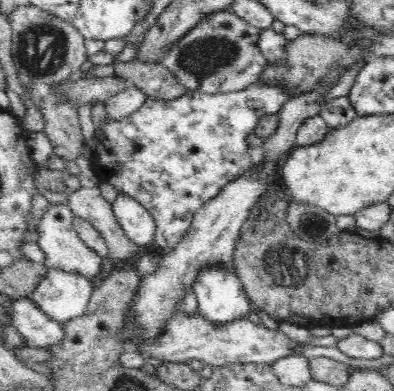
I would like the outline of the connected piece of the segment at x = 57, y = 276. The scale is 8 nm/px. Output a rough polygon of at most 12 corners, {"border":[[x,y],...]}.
{"border":[[47,268],[29,296],[53,320],[83,316],[93,284]]}

